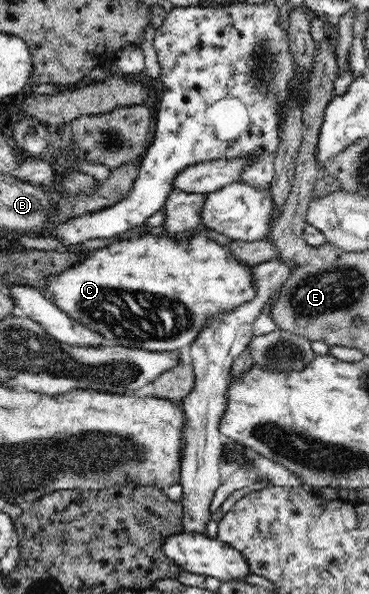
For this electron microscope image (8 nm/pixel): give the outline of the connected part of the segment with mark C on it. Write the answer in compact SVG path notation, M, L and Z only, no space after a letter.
M151 233L141 234L135 239L118 239L114 243L97 248L96 250L87 251L87 254L82 258L82 261L71 265L58 275L45 278L45 291L53 296L55 306L63 310L71 320L83 324L89 330L99 333L104 340L112 345L122 346L131 349L142 349L150 352L165 352L165 351L183 351L186 352L190 344L199 337L199 332L211 322L215 320L219 314L229 314L231 310L241 306L243 302L251 302L255 298L254 276L250 272L250 264L242 262L241 259L235 258L234 254L225 246L215 243L215 241L207 240L204 234L198 234L193 237L175 239L167 235L157 236Z

